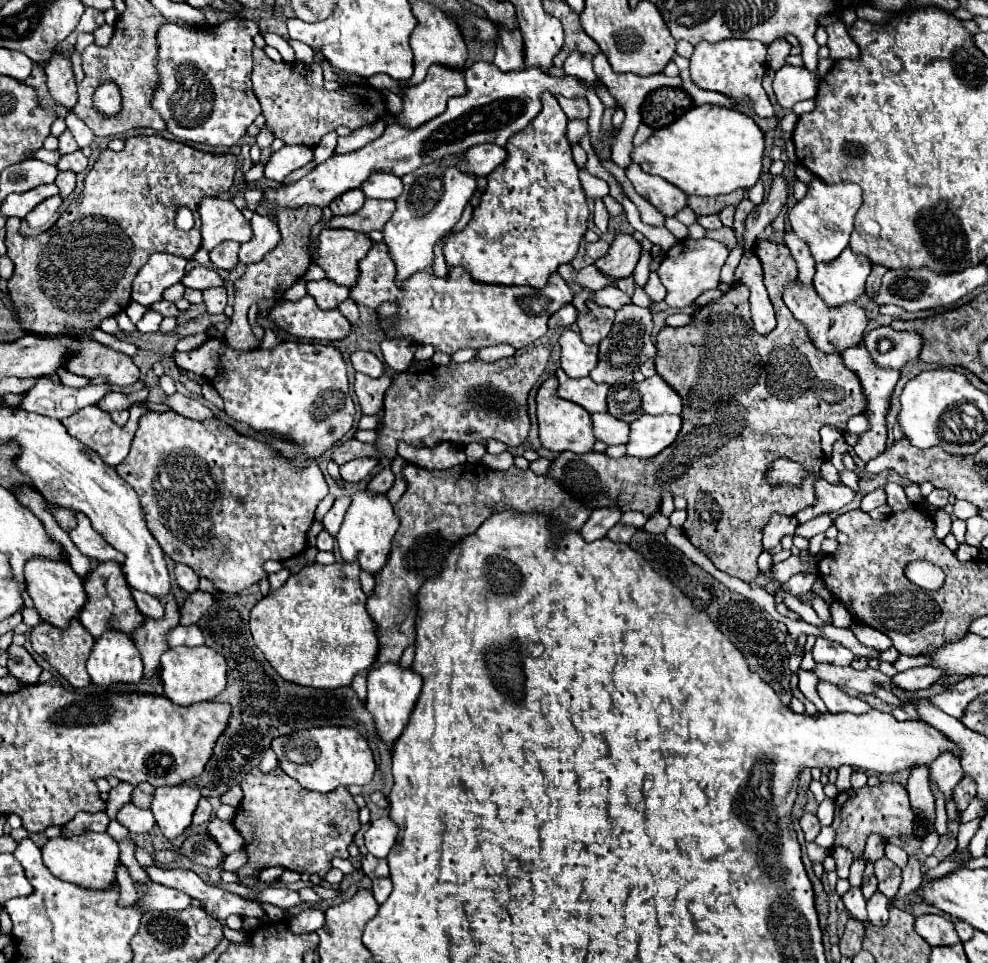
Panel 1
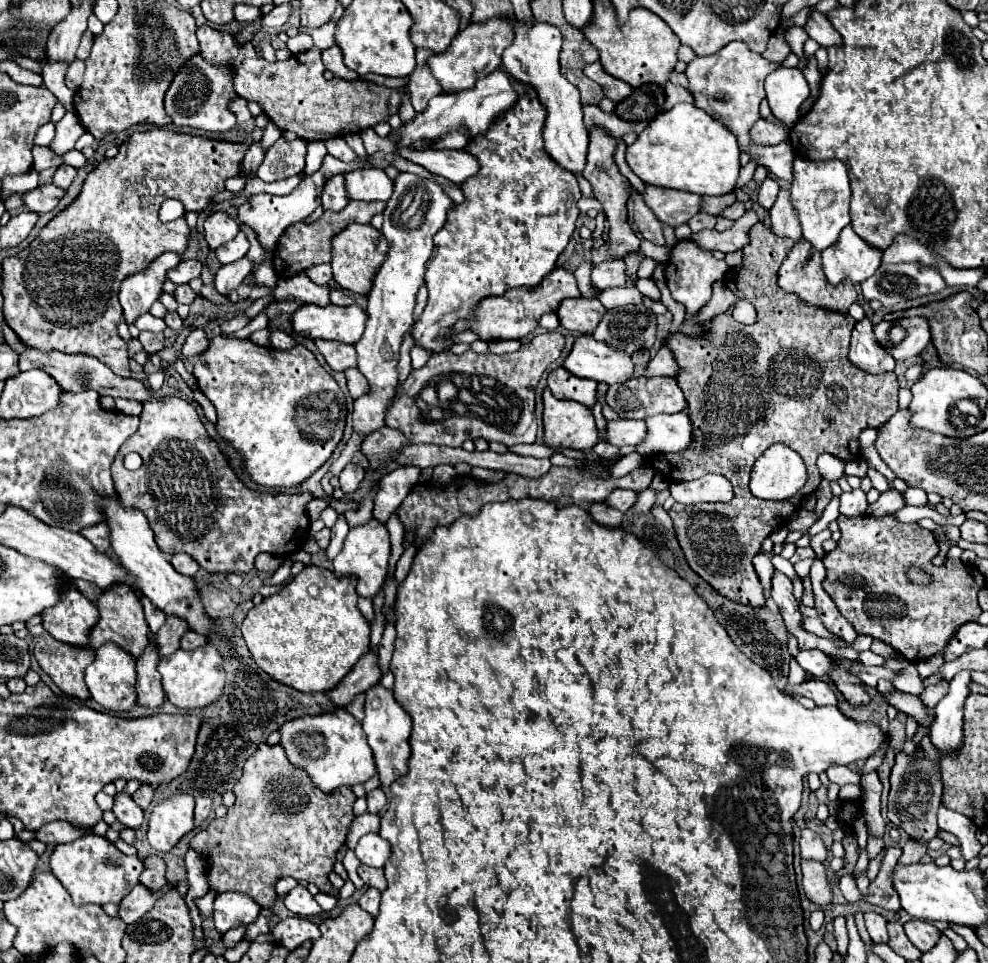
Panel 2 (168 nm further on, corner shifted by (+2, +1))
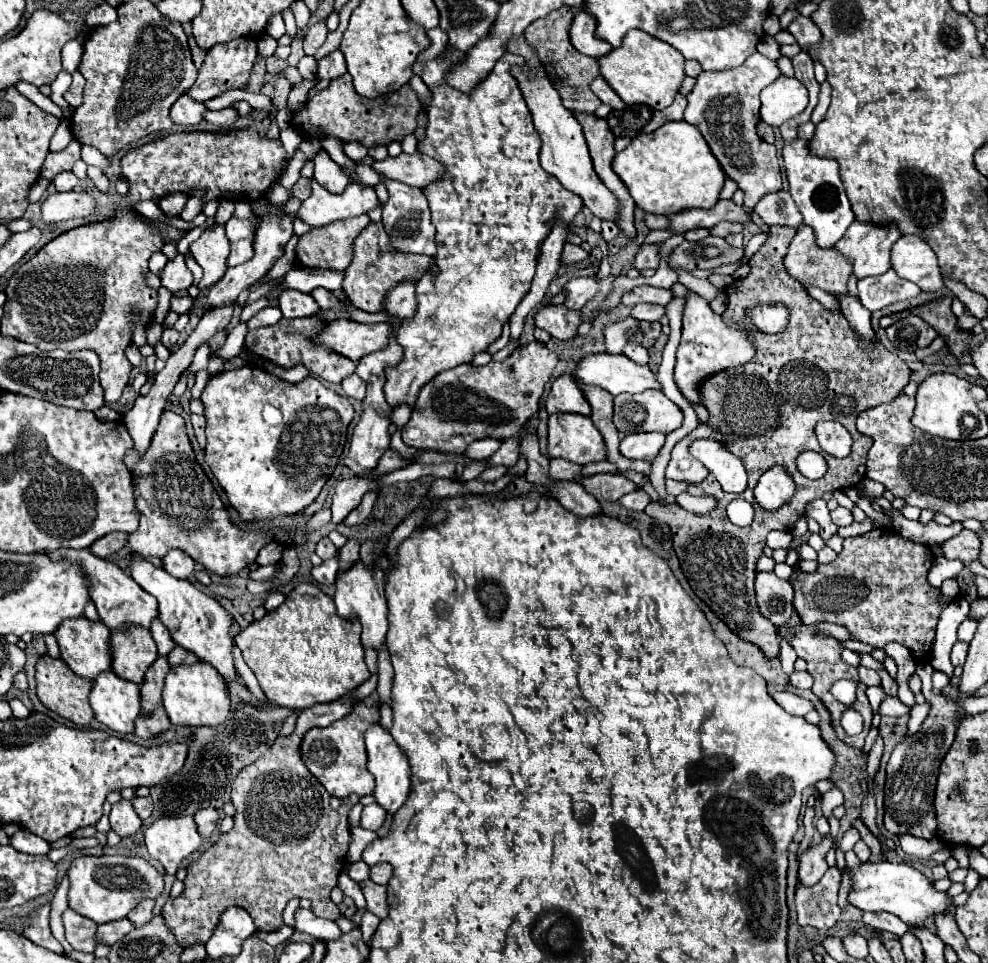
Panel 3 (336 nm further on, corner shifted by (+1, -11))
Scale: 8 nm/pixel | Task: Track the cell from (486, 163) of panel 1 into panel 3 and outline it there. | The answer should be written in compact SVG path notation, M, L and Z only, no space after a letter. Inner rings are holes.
M419 152L411 156L399 154L397 158L385 158L381 162L371 164L371 168L385 178L399 180L407 186L419 186L419 188L425 188L427 184L435 182L443 172L443 166L439 162Z

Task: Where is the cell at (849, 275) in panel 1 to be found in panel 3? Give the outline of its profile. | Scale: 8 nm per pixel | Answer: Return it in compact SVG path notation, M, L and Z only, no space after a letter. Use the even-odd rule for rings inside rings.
M855 220L835 248L853 260L857 278L885 274L891 268L891 246L901 238L895 224L869 224Z

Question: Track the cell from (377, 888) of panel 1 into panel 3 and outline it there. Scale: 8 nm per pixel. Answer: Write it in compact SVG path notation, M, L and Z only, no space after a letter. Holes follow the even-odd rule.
M365 912L363 914L363 920L361 920L361 932L363 932L363 940L367 942L367 944L371 944L371 936L375 934L375 930L377 930L377 926L379 926L379 918L375 918L371 912Z

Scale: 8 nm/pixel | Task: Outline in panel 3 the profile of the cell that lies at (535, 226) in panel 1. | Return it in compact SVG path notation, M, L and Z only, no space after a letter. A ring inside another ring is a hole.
M451 48L433 60L413 64L413 72L423 78L431 92L431 100L425 104L425 136L417 142L417 150L441 162L445 168L437 182L423 188L423 194L429 200L433 226L437 228L437 254L433 256L433 262L439 266L439 274L431 276L427 272L417 282L417 310L411 320L403 320L399 326L397 342L403 348L403 358L397 366L387 366L387 382L383 386L385 400L393 408L407 404L415 410L419 390L431 378L443 370L471 364L477 352L485 352L501 336L503 324L511 318L531 288L541 242L557 218L571 224L583 206L579 196L565 190L555 176L547 174L539 164L541 138L533 126L531 112L521 96L517 80L511 76L511 68L523 64L523 60L513 54L503 54L491 74L465 94L445 82L447 72L463 58L463 52Z

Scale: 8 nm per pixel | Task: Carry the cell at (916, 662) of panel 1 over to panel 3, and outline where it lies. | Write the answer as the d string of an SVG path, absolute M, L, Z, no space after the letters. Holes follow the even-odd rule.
M955 642L953 650L951 650L951 662L953 662L953 666L961 666L963 664L963 660L967 658L967 648L969 648L969 644Z

